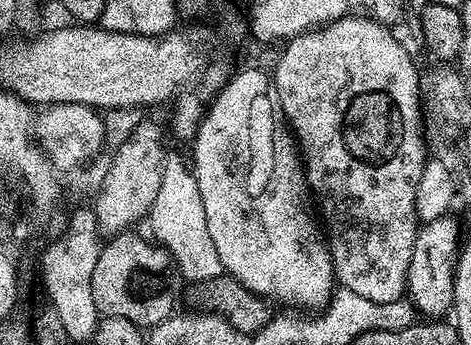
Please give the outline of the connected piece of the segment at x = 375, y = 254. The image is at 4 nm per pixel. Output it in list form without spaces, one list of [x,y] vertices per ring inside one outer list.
[[[348,16],[338,18],[328,26],[307,30],[290,39],[282,47],[283,55],[273,69],[275,97],[283,116],[298,145],[303,165],[307,172],[307,185],[310,193],[319,197],[319,206],[323,209],[321,222],[325,227],[326,237],[329,239],[331,263],[335,265],[335,277],[338,285],[352,289],[366,300],[375,302],[397,301],[404,297],[407,289],[407,273],[409,272],[409,256],[413,256],[413,244],[417,233],[417,219],[415,216],[415,201],[417,200],[417,184],[421,184],[421,172],[427,166],[429,155],[427,146],[423,143],[425,130],[421,125],[421,95],[419,93],[419,79],[421,70],[415,67],[413,59],[407,55],[407,50],[395,39],[390,25],[376,22],[374,18],[366,16]]]

